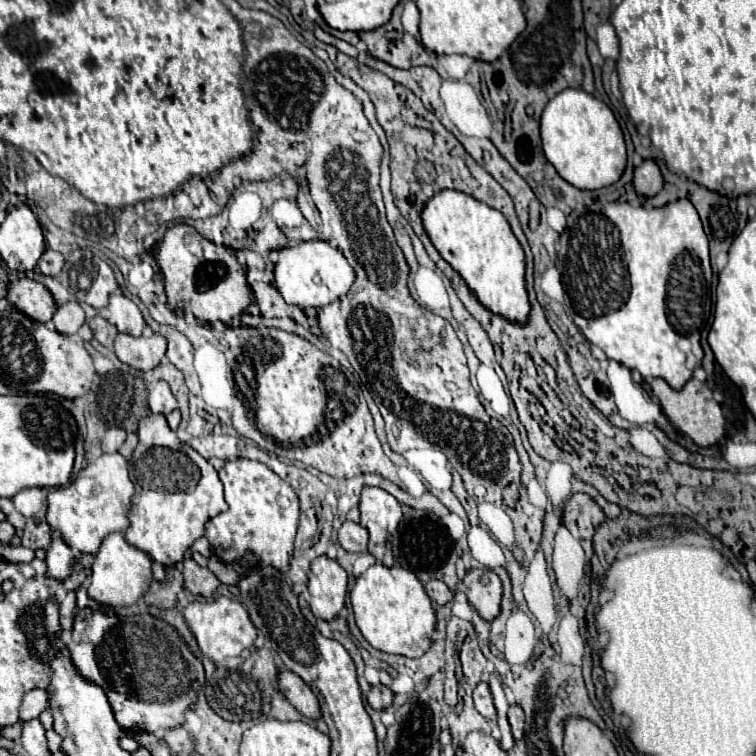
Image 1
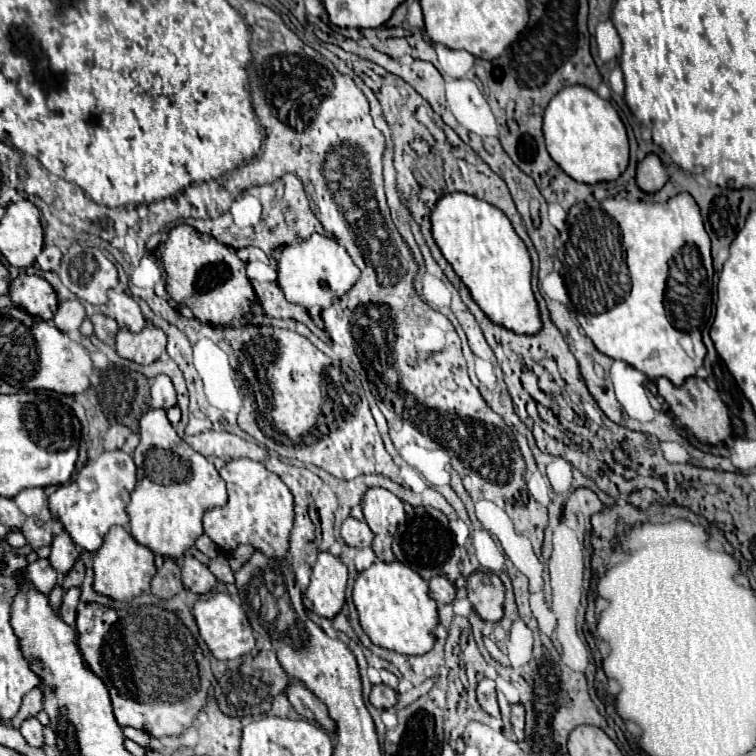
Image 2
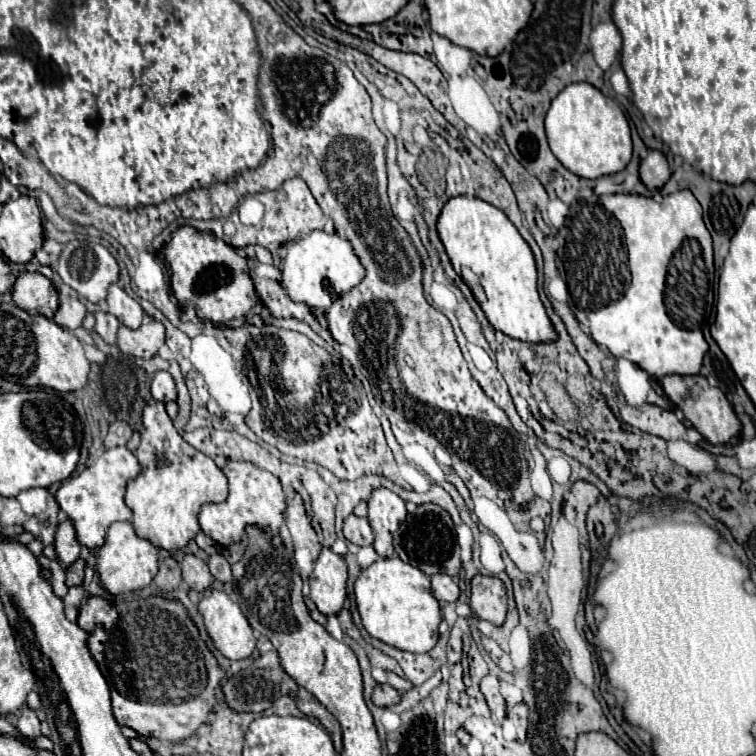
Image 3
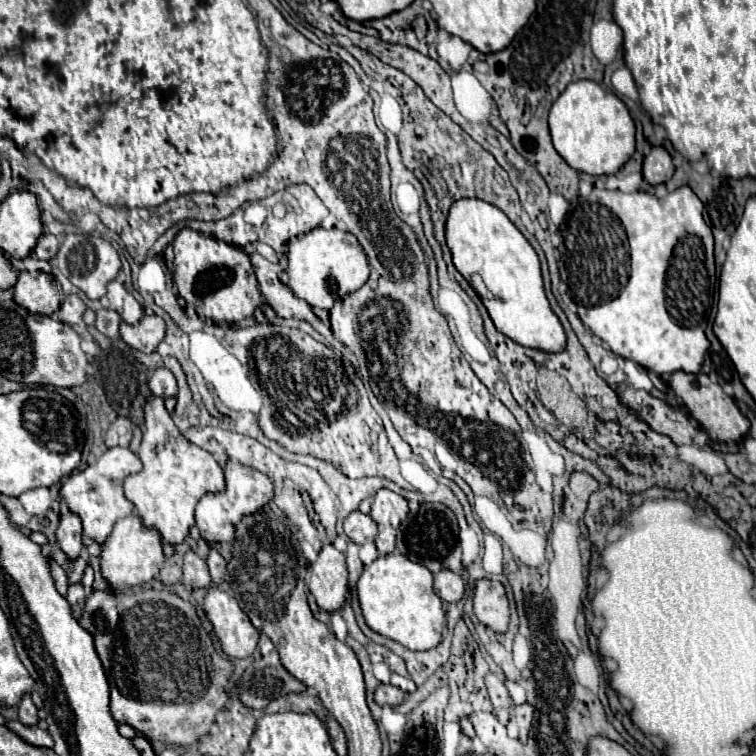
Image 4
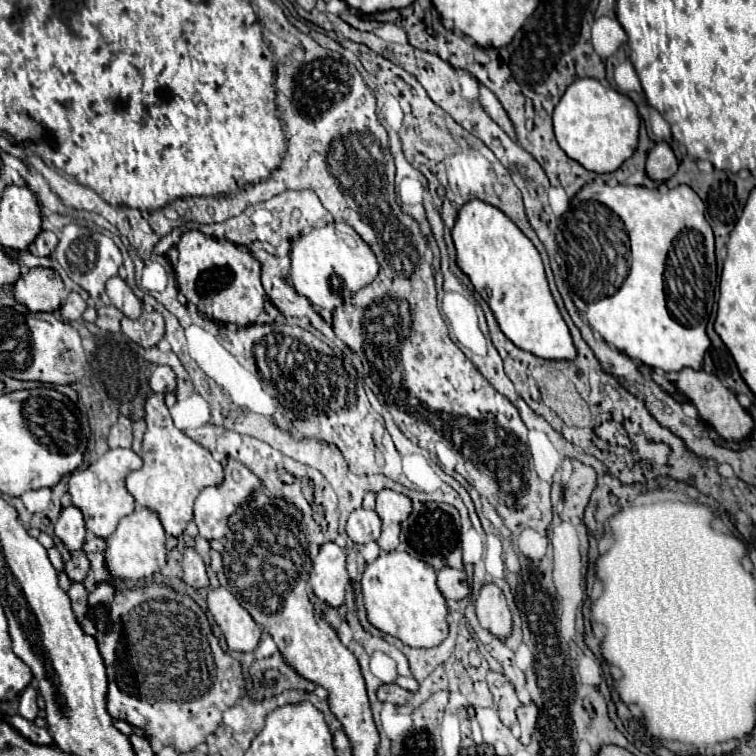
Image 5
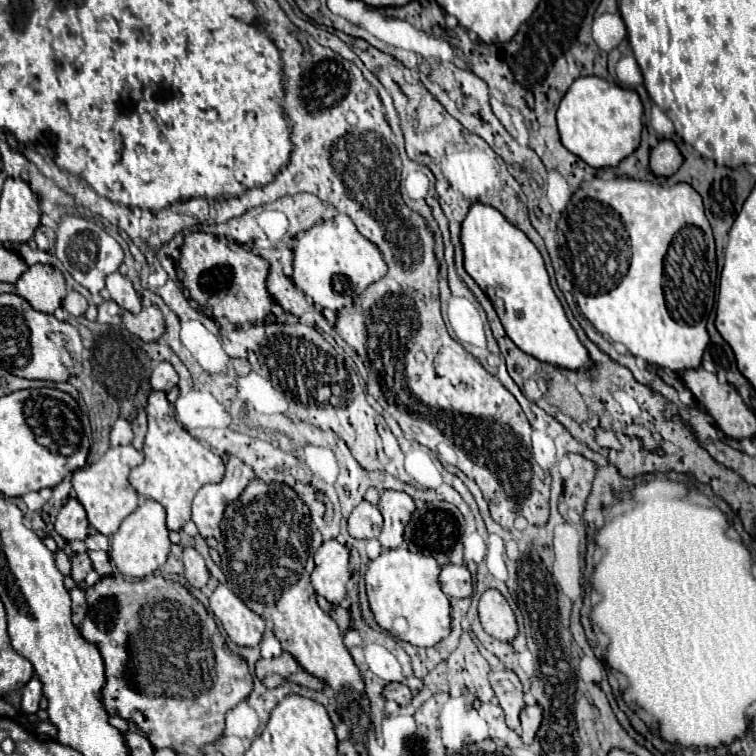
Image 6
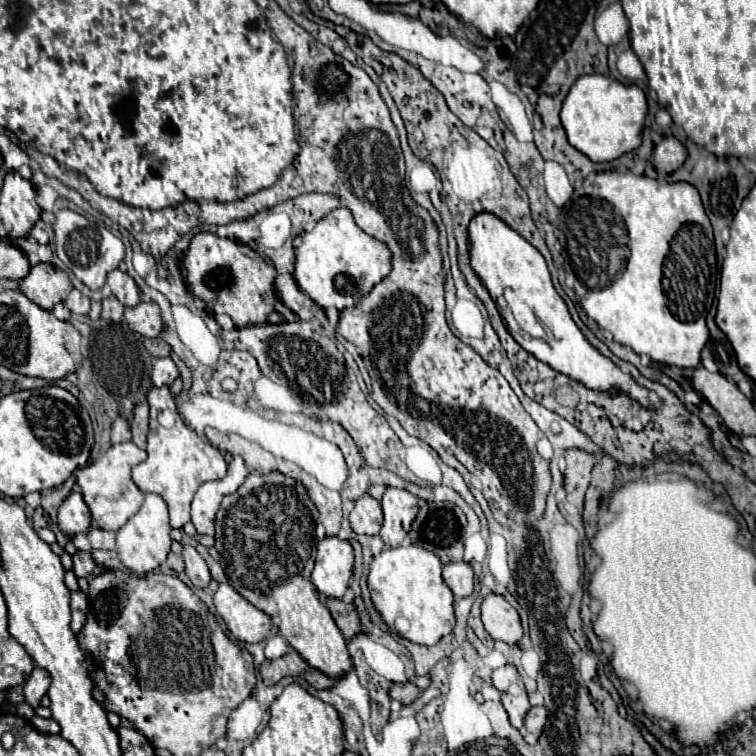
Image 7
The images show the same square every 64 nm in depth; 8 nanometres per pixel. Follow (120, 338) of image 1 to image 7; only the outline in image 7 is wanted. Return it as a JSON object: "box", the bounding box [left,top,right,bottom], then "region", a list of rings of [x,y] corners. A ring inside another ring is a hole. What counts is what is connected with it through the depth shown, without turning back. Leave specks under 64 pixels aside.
{"box":[124,302,162,338],"region":[[[140,302],[134,308],[126,308],[124,318],[132,330],[146,338],[156,338],[162,332],[162,316],[156,302]]]}

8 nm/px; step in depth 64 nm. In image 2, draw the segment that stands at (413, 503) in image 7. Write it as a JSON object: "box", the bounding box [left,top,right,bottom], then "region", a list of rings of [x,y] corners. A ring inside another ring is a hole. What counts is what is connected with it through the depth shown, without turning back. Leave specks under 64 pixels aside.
{"box":[362,488,406,558],"region":[[[370,488],[362,500],[364,518],[374,532],[372,550],[380,558],[378,550],[386,550],[392,544],[392,534],[398,530],[398,522],[406,518],[404,504],[398,496],[384,488]]]}

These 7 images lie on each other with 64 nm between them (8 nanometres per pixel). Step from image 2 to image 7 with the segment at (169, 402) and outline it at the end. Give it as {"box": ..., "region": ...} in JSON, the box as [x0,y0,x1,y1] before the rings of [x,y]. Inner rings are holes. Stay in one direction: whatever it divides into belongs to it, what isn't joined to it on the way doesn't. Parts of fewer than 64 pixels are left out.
{"box":[152,356,178,386],"region":[[[170,356],[158,358],[154,362],[154,370],[152,370],[152,382],[154,382],[154,386],[172,386],[172,382],[176,378],[178,378],[178,368],[172,362]]]}

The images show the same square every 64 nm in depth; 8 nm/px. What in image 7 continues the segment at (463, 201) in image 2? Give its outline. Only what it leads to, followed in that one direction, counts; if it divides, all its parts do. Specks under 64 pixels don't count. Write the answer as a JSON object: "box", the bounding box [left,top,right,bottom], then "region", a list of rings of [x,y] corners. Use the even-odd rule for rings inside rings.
{"box":[470,214,654,408],"region":[[[478,214],[470,222],[470,264],[480,276],[490,296],[498,304],[498,312],[512,338],[560,374],[566,374],[586,388],[606,392],[610,396],[626,394],[642,408],[654,408],[650,390],[640,386],[630,374],[622,372],[610,358],[602,356],[572,320],[566,302],[556,292],[544,256],[524,240],[516,230],[506,226],[494,214]]]}

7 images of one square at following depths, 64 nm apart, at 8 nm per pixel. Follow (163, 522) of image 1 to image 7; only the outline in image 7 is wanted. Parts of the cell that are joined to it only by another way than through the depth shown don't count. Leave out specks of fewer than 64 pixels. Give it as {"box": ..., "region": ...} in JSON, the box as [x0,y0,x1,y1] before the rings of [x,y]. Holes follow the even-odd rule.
{"box":[132,386,226,528],"region":[[[154,386],[148,392],[148,404],[150,404],[150,430],[146,448],[148,458],[132,468],[132,478],[142,492],[160,494],[170,508],[170,526],[182,528],[186,522],[190,522],[190,502],[198,486],[208,480],[218,480],[226,476],[226,462],[224,456],[210,442],[204,442],[190,426],[184,424],[168,386],[166,388]],[[160,414],[174,416],[174,422],[170,426],[164,424],[160,420]]]}

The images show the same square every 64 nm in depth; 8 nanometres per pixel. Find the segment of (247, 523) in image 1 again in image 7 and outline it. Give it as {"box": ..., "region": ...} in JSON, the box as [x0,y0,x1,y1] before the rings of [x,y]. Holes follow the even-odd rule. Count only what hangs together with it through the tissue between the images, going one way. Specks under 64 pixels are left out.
{"box":[192,456,248,536],"region":[[[234,456],[228,464],[228,474],[220,480],[204,482],[194,500],[192,500],[192,524],[196,526],[198,534],[210,534],[214,536],[214,516],[220,508],[220,502],[226,494],[232,494],[238,490],[238,486],[248,476],[248,466],[240,456]]]}

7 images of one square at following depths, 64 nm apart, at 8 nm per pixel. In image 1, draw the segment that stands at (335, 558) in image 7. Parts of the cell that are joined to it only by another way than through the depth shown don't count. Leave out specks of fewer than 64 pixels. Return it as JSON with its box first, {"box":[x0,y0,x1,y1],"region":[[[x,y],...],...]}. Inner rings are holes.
{"box":[306,556,346,620],"region":[[[318,556],[308,572],[306,600],[316,618],[334,620],[346,600],[346,570],[328,556]]]}

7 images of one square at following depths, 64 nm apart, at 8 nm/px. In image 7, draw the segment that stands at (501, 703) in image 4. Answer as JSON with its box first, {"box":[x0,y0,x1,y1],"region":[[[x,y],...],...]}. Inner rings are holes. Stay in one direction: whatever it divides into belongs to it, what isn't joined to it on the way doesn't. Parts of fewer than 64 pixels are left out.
{"box":[492,664,530,730],"region":[[[506,664],[498,670],[494,670],[492,684],[498,688],[498,692],[502,696],[502,704],[510,716],[510,724],[520,730],[524,726],[524,716],[530,710],[530,702],[528,702],[526,688],[524,688],[524,682],[522,682],[516,666]]]}

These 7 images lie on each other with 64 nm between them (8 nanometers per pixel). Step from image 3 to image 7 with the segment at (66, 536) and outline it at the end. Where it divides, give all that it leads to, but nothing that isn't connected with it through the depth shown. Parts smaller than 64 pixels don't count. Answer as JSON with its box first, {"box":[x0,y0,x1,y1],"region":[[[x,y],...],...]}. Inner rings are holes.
{"box":[58,492,92,536],"region":[[[72,492],[58,508],[60,530],[68,536],[74,536],[78,532],[88,532],[90,522],[92,522],[92,516],[90,516],[90,510],[86,508],[86,502],[82,500],[82,494]]]}

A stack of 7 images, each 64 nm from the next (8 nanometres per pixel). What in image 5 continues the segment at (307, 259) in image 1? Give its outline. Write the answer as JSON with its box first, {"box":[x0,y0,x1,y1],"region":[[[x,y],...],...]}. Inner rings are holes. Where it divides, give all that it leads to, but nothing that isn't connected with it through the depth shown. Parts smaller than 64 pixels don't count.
{"box":[290,222,380,310],"region":[[[332,222],[322,228],[314,228],[308,234],[292,240],[290,258],[290,278],[296,292],[306,296],[316,308],[326,310],[334,310],[338,304],[344,302],[346,296],[356,294],[380,272],[380,264],[372,248],[346,222]]]}

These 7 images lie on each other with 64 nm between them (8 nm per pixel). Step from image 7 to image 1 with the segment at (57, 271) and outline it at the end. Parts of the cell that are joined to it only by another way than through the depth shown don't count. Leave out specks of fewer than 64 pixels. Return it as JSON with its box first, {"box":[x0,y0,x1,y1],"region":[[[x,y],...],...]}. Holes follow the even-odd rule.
{"box":[8,278,56,322],"region":[[[18,278],[8,286],[8,300],[20,310],[26,312],[26,316],[30,316],[32,320],[38,322],[48,322],[52,320],[54,312],[56,312],[56,304],[54,298],[50,294],[50,290],[32,280],[32,278]]]}

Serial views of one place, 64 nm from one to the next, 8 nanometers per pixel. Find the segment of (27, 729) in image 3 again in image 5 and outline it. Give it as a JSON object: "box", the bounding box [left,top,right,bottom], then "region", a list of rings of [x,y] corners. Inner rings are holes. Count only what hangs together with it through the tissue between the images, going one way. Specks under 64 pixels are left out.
{"box":[20,684,38,720],"region":[[[32,684],[26,686],[20,694],[20,716],[24,716],[26,720],[34,720],[38,714],[36,696],[38,696],[38,690]]]}

